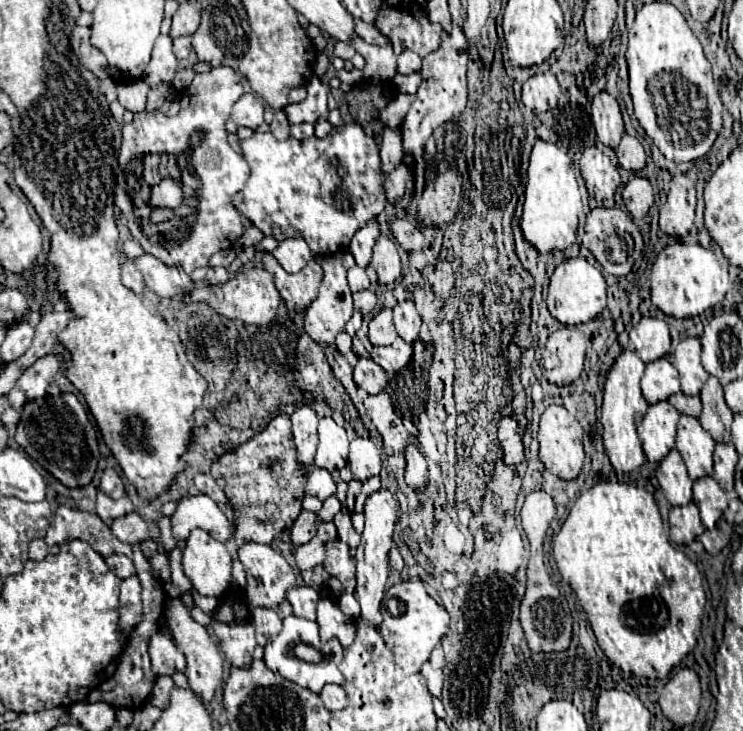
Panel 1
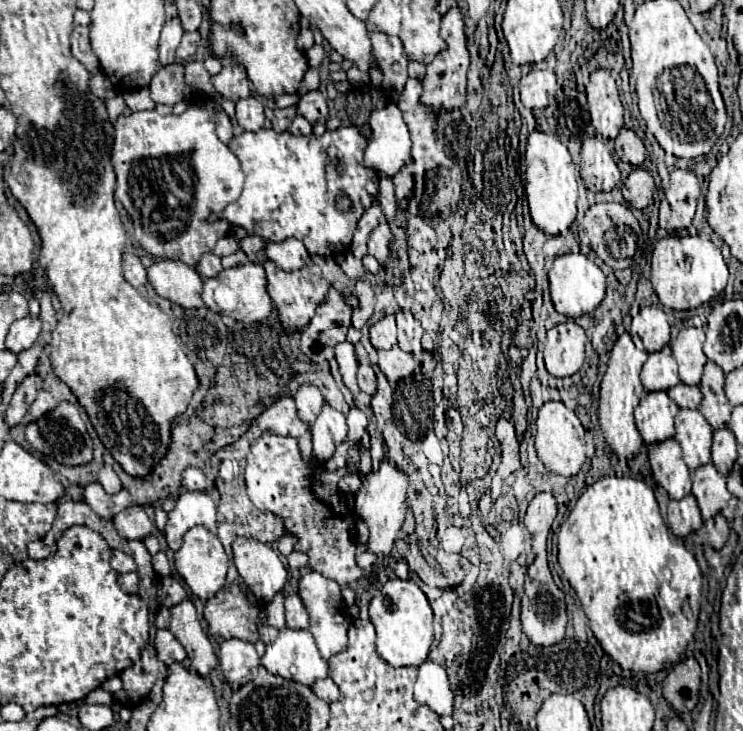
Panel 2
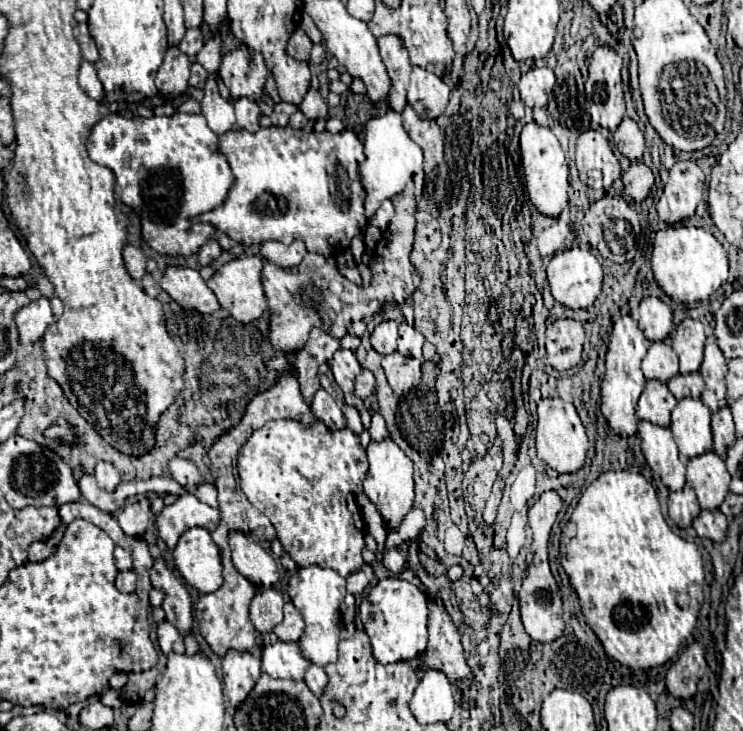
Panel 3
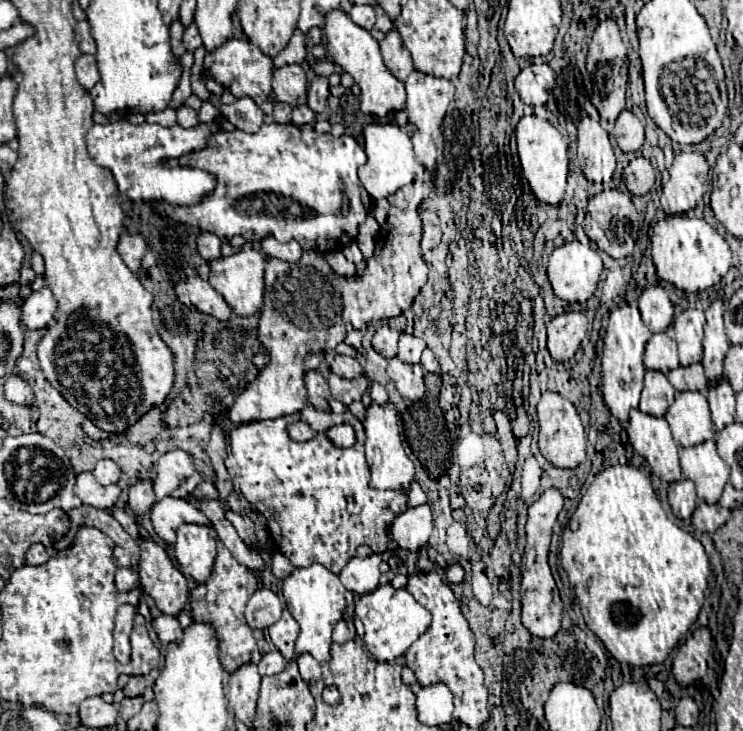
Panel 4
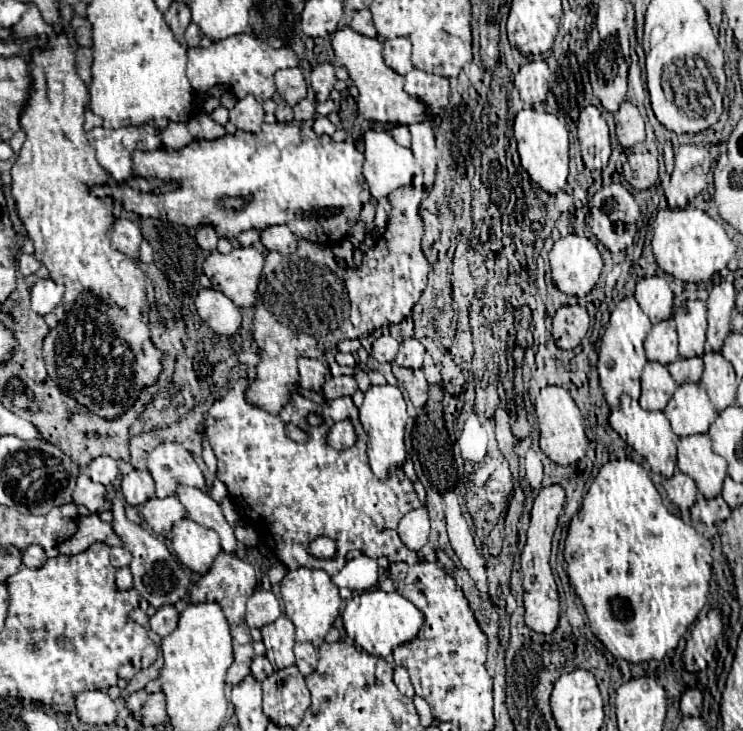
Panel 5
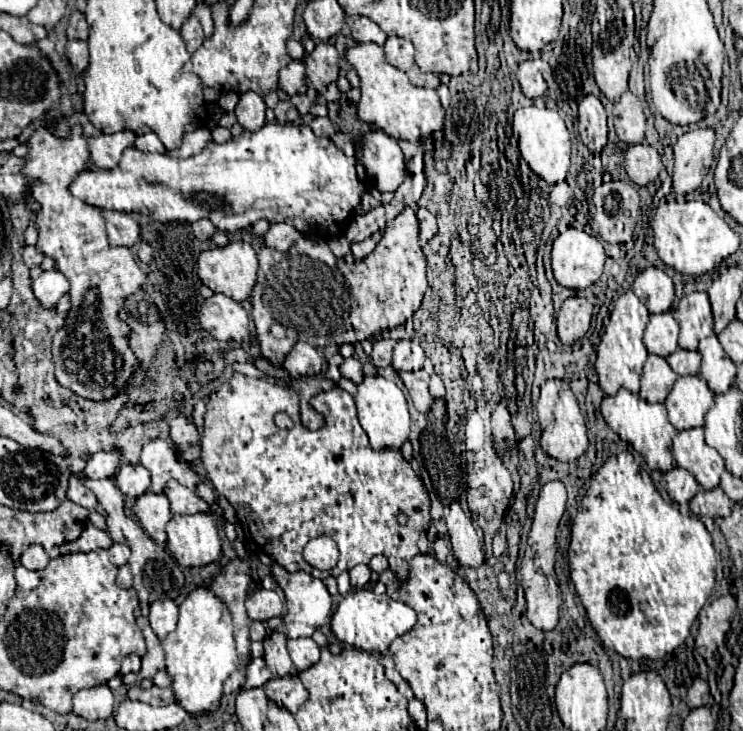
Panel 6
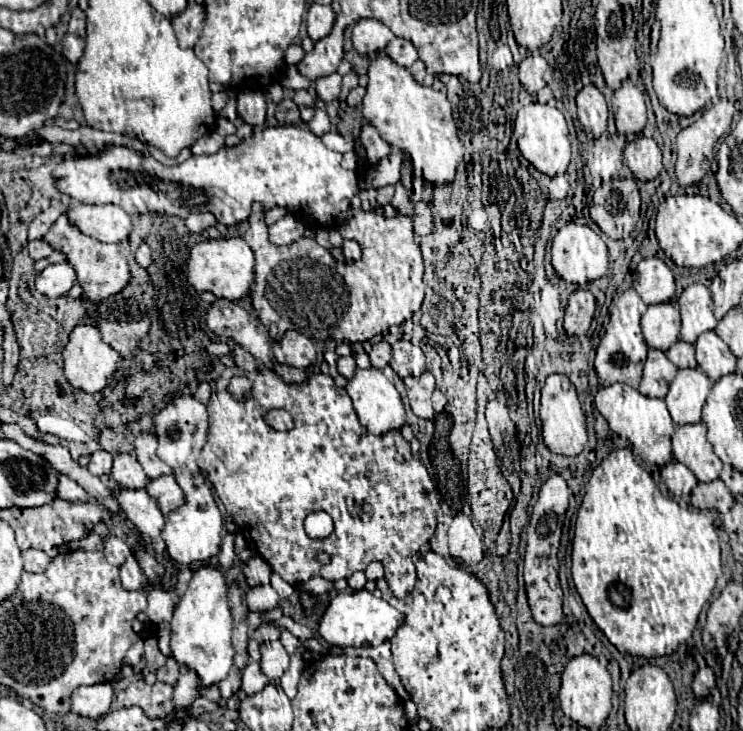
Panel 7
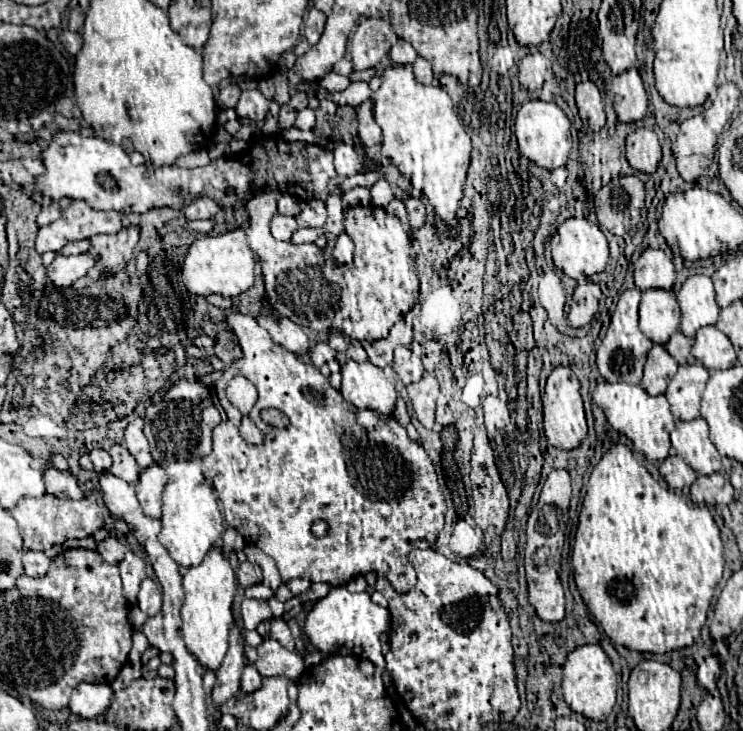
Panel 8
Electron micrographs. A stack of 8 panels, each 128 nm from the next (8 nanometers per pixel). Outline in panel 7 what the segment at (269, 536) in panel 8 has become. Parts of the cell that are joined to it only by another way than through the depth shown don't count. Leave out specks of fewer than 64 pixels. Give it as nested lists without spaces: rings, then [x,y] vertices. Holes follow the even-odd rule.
[[[220,298],[212,304],[206,316],[208,328],[214,334],[232,338],[258,360],[256,372],[226,368],[216,380],[220,410],[210,412],[208,442],[198,458],[200,470],[210,478],[216,494],[226,506],[228,516],[234,520],[238,530],[250,534],[258,546],[260,556],[288,584],[298,584],[302,580],[310,580],[312,576],[322,576],[334,582],[364,570],[370,562],[382,562],[386,572],[384,578],[388,580],[392,594],[396,598],[406,598],[416,584],[416,568],[412,564],[412,556],[434,536],[436,512],[440,508],[438,494],[426,466],[412,454],[410,444],[404,440],[400,430],[386,432],[386,436],[370,436],[366,428],[360,426],[358,416],[350,404],[350,396],[344,388],[338,388],[330,376],[308,374],[304,382],[284,382],[282,376],[274,370],[276,360],[272,358],[270,338],[256,314],[250,314],[242,306]],[[232,376],[248,376],[248,380],[252,380],[250,400],[236,402],[226,392]],[[270,408],[288,410],[294,418],[294,428],[288,432],[272,430],[262,418],[262,414]],[[316,510],[328,512],[334,520],[334,532],[324,540],[308,538],[302,526],[304,518]],[[320,552],[326,552],[332,560],[328,564],[320,564]]]

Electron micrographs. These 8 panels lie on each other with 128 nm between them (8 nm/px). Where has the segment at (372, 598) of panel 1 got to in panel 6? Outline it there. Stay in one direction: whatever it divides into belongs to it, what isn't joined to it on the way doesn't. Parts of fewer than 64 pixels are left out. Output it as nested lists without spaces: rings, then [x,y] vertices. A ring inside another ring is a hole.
[[[364,376],[364,380],[358,384],[358,392],[354,394],[354,402],[358,408],[358,420],[364,428],[364,432],[368,434],[370,446],[374,450],[388,448],[388,446],[400,448],[408,440],[410,414],[408,414],[406,398],[394,382],[390,382],[382,376]]]

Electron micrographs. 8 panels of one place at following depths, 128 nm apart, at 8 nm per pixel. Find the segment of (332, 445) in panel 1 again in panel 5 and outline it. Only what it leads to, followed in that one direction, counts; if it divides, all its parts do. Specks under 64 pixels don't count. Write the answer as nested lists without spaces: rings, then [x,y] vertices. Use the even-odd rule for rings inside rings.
[[[300,356],[298,358],[298,372],[300,372],[300,386],[318,392],[324,384],[324,364],[314,358]]]

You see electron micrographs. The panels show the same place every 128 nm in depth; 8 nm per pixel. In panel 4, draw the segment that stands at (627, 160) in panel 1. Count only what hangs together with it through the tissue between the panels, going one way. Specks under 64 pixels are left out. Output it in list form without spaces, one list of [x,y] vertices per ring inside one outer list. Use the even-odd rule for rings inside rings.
[[[622,110],[616,120],[614,138],[624,152],[638,152],[644,144],[644,126],[630,110]]]

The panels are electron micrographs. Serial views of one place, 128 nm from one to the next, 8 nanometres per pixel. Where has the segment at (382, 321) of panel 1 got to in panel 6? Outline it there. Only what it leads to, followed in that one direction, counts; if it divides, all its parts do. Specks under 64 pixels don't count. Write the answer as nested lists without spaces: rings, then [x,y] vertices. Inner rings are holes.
[[[380,340],[374,344],[372,348],[372,354],[370,354],[370,360],[376,368],[384,368],[384,366],[390,366],[392,362],[392,348],[394,348],[394,340]]]

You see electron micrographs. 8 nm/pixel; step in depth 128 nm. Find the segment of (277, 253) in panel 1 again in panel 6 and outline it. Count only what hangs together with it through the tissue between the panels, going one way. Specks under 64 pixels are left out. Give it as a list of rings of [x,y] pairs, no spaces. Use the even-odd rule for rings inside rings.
[[[280,222],[280,224],[270,226],[270,230],[264,236],[264,242],[266,242],[266,246],[270,246],[274,250],[286,252],[298,238],[300,238],[300,232],[294,226]]]

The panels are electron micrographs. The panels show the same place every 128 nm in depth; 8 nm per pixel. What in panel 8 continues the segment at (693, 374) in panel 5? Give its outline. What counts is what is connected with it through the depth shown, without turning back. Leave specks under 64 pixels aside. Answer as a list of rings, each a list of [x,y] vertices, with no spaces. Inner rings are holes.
[[[678,330],[678,332],[674,332],[674,336],[670,336],[670,340],[664,346],[678,364],[686,364],[692,344],[694,344],[694,338],[688,338]]]

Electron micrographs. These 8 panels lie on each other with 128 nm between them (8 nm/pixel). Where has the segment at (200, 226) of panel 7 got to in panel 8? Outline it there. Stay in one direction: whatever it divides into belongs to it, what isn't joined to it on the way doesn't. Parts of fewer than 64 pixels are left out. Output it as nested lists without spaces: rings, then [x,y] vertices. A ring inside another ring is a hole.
[[[198,196],[192,204],[188,204],[184,208],[186,218],[214,218],[214,214],[218,212],[218,204],[214,200],[210,200],[208,196]]]

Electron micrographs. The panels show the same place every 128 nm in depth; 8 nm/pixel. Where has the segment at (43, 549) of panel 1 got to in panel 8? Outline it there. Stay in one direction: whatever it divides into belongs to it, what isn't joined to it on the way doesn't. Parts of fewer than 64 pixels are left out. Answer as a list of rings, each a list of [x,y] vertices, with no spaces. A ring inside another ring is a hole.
[[[26,552],[22,562],[24,562],[26,576],[32,576],[32,578],[44,576],[50,566],[50,560],[44,556],[44,552]]]

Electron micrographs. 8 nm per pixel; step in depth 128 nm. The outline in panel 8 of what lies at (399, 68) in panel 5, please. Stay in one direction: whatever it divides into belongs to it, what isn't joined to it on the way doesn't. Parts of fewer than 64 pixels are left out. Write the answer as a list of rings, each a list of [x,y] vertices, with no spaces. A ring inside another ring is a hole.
[[[398,40],[398,44],[392,46],[392,50],[390,50],[390,60],[392,60],[394,64],[400,64],[400,66],[414,64],[416,58],[418,58],[416,50],[414,50],[408,42],[404,42],[404,40]]]

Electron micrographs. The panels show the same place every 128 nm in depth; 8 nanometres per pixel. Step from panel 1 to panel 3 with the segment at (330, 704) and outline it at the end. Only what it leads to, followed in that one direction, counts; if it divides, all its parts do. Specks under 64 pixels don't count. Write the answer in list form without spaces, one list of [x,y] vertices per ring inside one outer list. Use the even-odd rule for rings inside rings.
[[[310,664],[310,668],[306,670],[306,676],[304,676],[304,682],[308,684],[308,688],[310,688],[316,696],[320,696],[322,690],[324,690],[324,686],[326,686],[326,682],[328,682],[328,676],[326,676],[326,672],[324,672],[322,666]]]

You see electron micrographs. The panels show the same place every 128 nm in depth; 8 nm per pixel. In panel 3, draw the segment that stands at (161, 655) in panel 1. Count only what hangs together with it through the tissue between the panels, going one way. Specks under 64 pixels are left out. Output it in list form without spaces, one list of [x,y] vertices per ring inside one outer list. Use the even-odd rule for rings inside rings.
[[[168,620],[158,622],[156,634],[158,634],[158,644],[160,644],[160,648],[162,648],[164,654],[168,654],[168,652],[184,652],[182,634]]]

